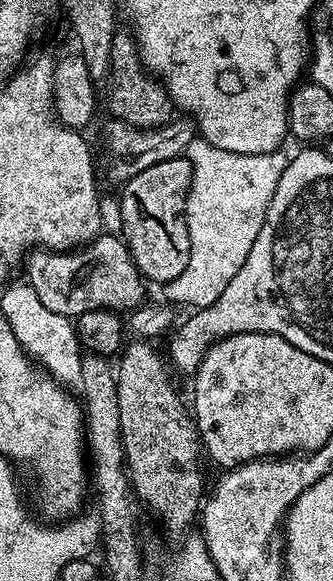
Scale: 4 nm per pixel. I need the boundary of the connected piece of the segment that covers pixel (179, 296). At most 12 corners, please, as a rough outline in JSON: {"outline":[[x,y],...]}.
{"outline":[[185,148],[191,250],[163,286],[206,308],[247,262],[284,151]]}

